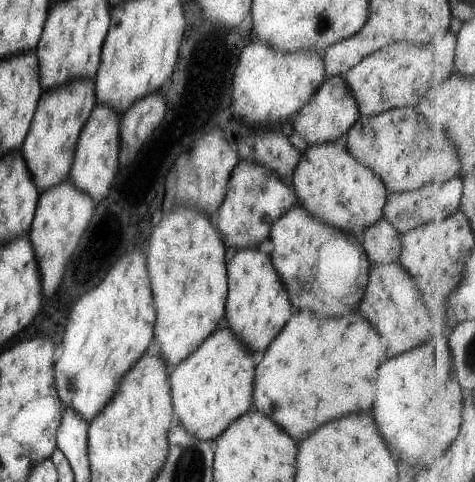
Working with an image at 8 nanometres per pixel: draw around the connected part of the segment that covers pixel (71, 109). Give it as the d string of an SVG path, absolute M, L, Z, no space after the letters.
M76 78L64 86L42 91L32 124L21 144L21 153L32 174L32 182L40 192L67 180L76 150L77 140L90 113L96 106L95 80Z

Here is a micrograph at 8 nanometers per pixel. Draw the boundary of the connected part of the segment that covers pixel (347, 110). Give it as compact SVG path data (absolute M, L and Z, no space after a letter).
M339 76L338 78L327 78L318 92L304 103L304 106L298 110L298 114L292 118L292 128L304 138L307 145L312 146L318 142L336 142L344 134L349 134L349 130L360 117L360 110L352 96L352 90L348 90L344 77Z

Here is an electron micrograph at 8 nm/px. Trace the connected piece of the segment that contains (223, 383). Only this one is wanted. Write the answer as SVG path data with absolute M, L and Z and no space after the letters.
M224 318L218 330L214 330L169 376L174 407L172 426L182 426L204 442L218 440L232 422L254 408L255 370L254 353L232 334Z

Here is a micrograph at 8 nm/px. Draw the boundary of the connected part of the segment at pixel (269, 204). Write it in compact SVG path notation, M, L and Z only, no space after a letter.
M240 159L228 180L228 190L224 202L216 212L218 220L215 225L230 253L240 248L259 248L269 238L273 223L296 204L296 192L292 185L286 186L282 178L278 178L261 164Z

